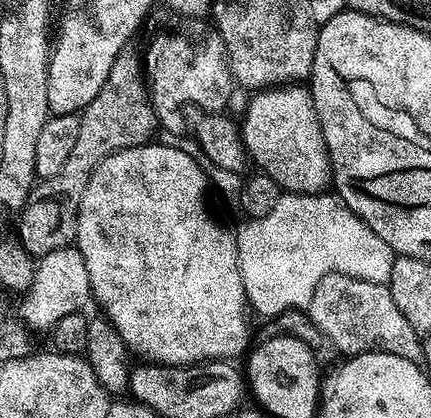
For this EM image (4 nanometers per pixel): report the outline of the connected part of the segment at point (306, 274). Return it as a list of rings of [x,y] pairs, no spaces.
[[[286,192],[276,202],[272,214],[266,214],[264,218],[256,218],[255,220],[247,219],[246,225],[242,229],[237,229],[236,239],[238,242],[238,265],[240,266],[240,278],[244,282],[244,290],[246,291],[246,299],[249,307],[254,308],[262,315],[262,318],[271,316],[279,316],[281,312],[287,312],[293,308],[303,310],[309,309],[312,302],[312,294],[316,290],[316,286],[320,282],[320,278],[324,278],[328,274],[335,272],[336,274],[348,274],[352,278],[364,278],[368,282],[376,282],[377,284],[389,285],[390,275],[392,274],[392,266],[394,265],[394,257],[396,253],[392,250],[392,246],[388,246],[388,242],[384,242],[384,238],[380,238],[380,234],[376,234],[376,230],[372,230],[364,223],[356,213],[348,210],[348,206],[342,203],[334,194],[311,194],[308,192]]]

